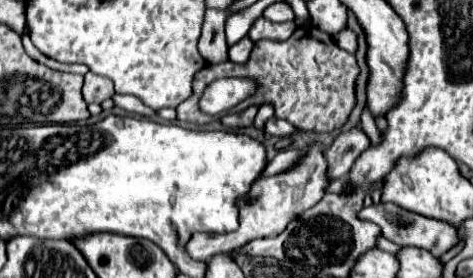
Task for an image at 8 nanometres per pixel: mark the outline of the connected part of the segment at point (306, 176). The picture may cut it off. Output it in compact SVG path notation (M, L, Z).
M322 143L308 145L294 167L290 167L288 171L258 179L258 191L262 191L262 199L258 199L258 203L250 203L250 207L242 207L240 227L234 233L220 233L220 235L198 233L190 239L190 243L186 245L186 251L190 253L190 257L198 261L208 261L212 255L232 253L254 239L280 235L292 219L302 215L306 209L314 207L324 197L326 187L330 185L330 179L326 177L326 173L328 173L328 165L324 159L324 145Z

